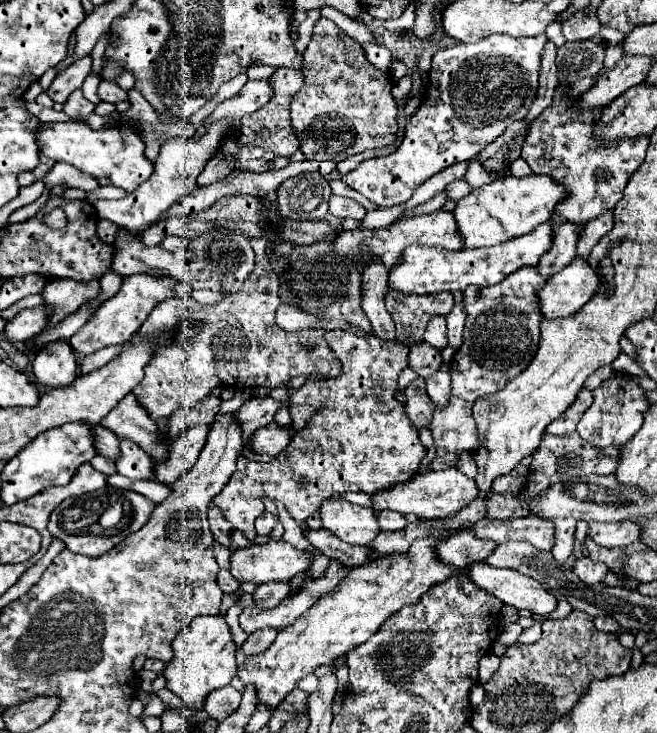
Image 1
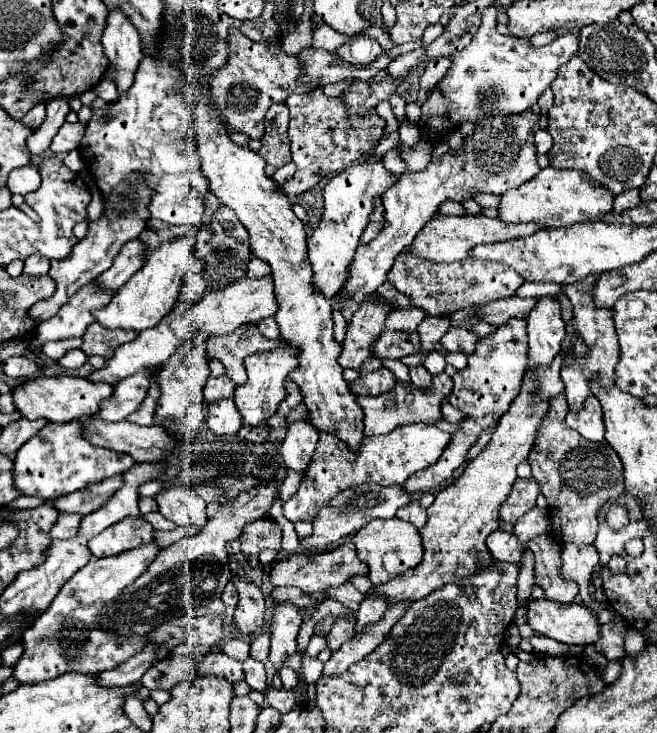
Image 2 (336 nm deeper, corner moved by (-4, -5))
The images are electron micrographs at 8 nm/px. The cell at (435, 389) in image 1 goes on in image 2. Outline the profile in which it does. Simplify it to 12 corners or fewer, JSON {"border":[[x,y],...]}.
{"border":[[410,367],[414,387],[428,387],[432,375],[422,367]]}

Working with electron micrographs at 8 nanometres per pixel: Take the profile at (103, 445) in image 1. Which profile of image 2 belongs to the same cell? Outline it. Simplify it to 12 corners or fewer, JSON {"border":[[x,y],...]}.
{"border":[[118,479],[58,497],[60,513],[90,515],[122,487]]}

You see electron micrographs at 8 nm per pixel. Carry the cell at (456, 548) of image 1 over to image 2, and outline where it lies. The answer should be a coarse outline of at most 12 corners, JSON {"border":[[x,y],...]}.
{"border":[[498,529],[488,539],[500,561],[522,561],[524,545],[512,531]]}

